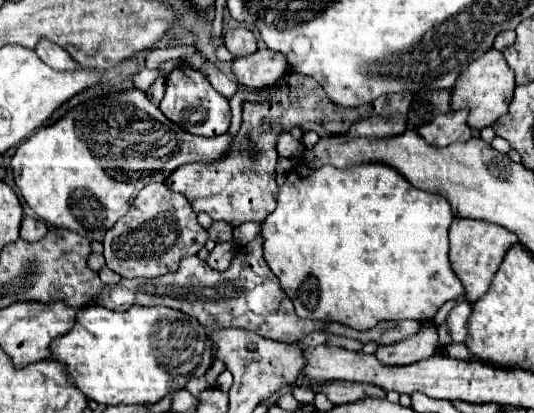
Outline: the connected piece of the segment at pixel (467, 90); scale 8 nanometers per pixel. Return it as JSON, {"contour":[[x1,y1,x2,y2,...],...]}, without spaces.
{"contour":[[491,48,459,74,453,88,455,90,451,90,451,112,469,108,467,124,471,128,483,130,483,128,491,126,499,116,507,114,511,98,513,98,513,90,515,90,515,76,513,76,511,68,507,66,503,54,499,50]]}

